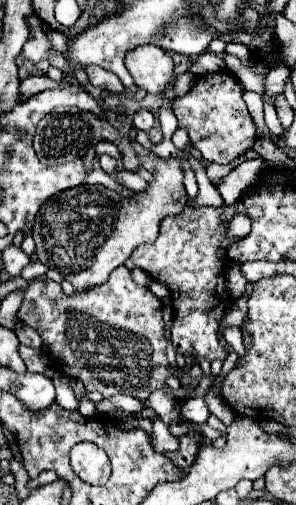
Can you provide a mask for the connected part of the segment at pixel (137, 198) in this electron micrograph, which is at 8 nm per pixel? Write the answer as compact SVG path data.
M189 148L175 158L155 156L153 180L149 182L147 190L133 192L129 198L123 198L121 192L99 184L81 184L79 188L51 196L37 212L33 226L37 258L45 266L57 268L57 272L75 286L75 290L87 290L103 284L139 244L157 240L159 224L165 216L179 214L185 208L187 194L183 186L183 162L187 162L189 156Z

